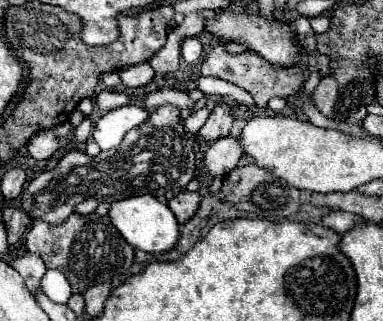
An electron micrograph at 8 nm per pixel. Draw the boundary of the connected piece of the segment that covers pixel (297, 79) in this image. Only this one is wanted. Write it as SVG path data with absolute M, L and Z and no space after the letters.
M216 45L210 51L208 59L200 65L200 73L230 81L230 83L246 89L254 97L258 107L266 107L272 97L290 97L290 95L294 95L302 87L302 83L308 79L308 65L306 65L306 61L302 61L296 67L282 69L282 67L270 65L268 61L260 59L260 55L256 55L256 53L246 51L246 53L240 53L240 55L228 55L224 45Z

